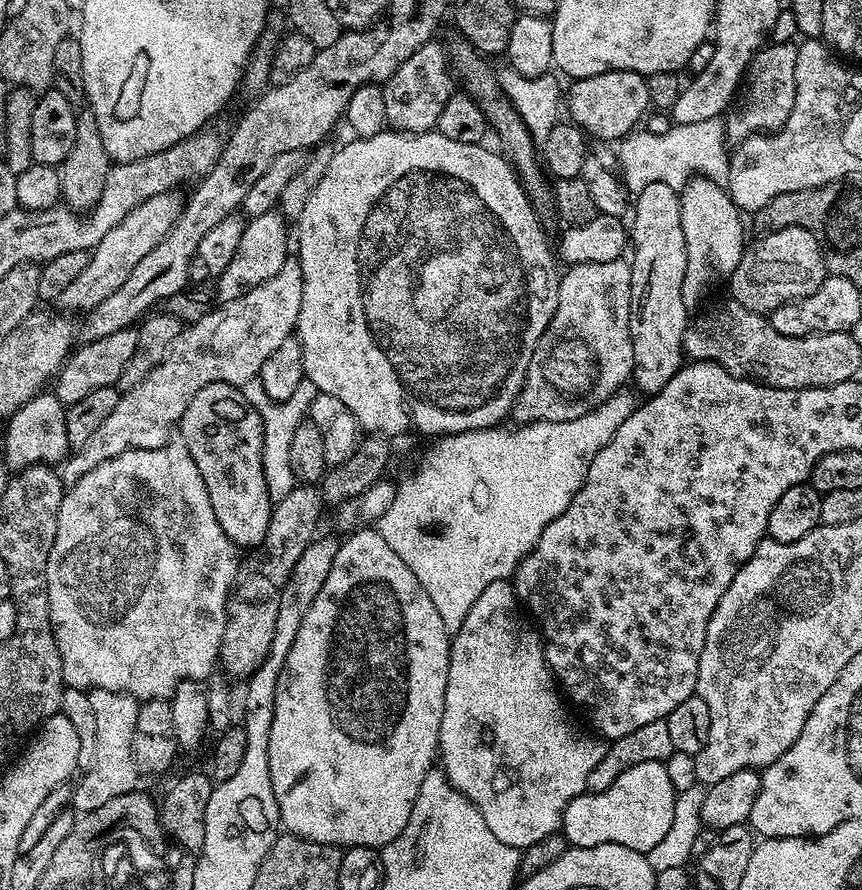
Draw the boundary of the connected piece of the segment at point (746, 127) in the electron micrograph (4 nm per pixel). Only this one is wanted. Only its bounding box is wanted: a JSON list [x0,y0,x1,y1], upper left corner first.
[726,43,797,142]

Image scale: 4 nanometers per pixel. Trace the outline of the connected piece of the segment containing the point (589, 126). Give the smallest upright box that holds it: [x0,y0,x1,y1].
[566,70,650,142]

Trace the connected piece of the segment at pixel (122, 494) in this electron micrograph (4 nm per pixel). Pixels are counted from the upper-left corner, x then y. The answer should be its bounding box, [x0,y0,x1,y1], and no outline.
[46,438,242,700]

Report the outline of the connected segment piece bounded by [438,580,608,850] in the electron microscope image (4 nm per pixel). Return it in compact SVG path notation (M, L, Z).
M508 580L490 582L490 586L486 586L486 590L482 590L482 594L474 601L474 606L470 606L470 614L466 614L462 626L451 637L448 650L450 670L446 682L446 702L442 710L438 764L450 783L478 809L482 818L486 818L486 826L490 826L494 838L498 838L498 842L502 842L506 846L514 846L523 850L534 846L534 842L542 842L542 838L557 835L561 831L566 806L570 806L570 802L574 798L583 796L588 791L590 773L594 770L594 766L598 766L598 762L602 762L608 744L599 735L587 736L586 733L580 732L579 726L568 717L568 712L564 709L565 701L558 691L558 681L553 676L551 668L548 667L548 660L544 656L542 637L535 627L527 628L524 625L519 610L521 611L513 585Z

